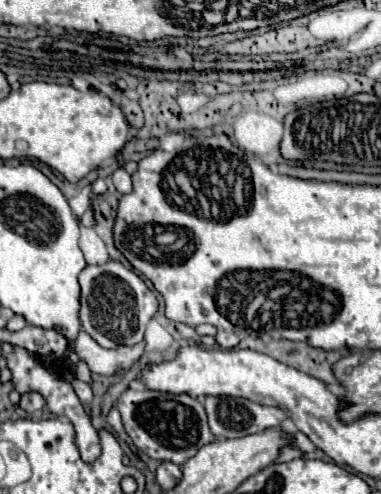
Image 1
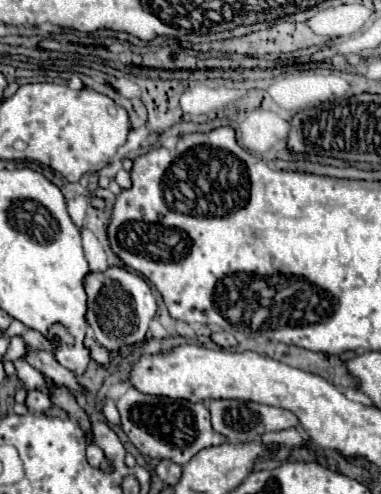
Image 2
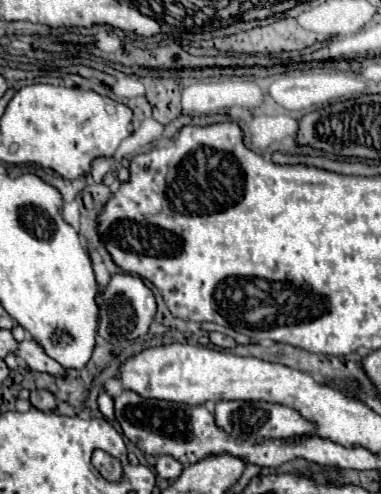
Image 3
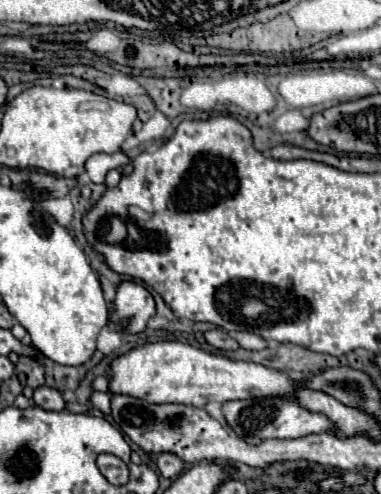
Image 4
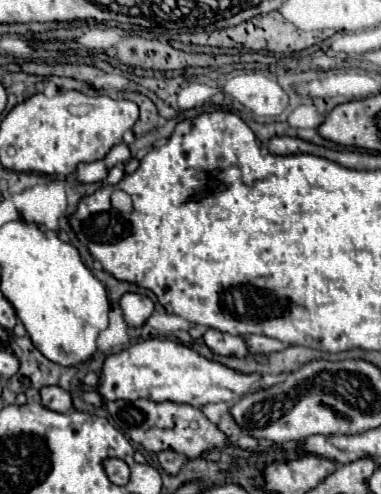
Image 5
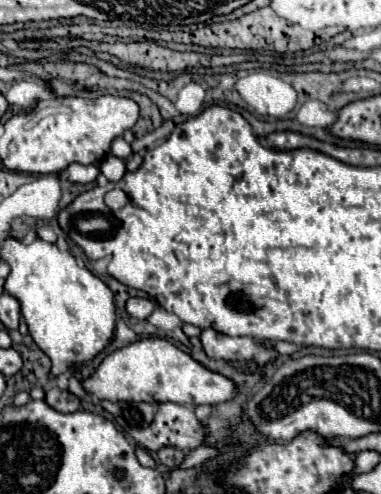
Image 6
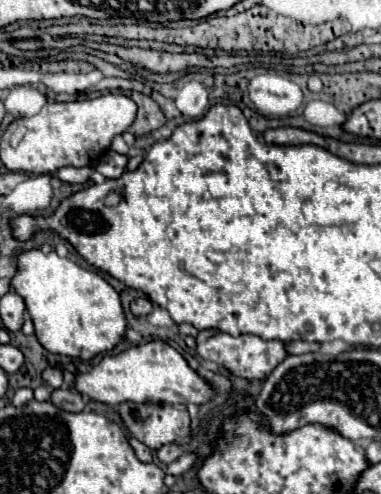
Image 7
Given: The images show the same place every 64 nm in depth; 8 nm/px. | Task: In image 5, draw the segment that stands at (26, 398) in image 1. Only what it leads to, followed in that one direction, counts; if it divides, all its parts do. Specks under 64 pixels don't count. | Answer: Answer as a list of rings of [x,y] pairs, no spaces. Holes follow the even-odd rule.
[[[44,386],[40,388],[40,402],[42,406],[54,412],[68,412],[72,410],[72,396],[70,392],[62,390],[60,386]]]

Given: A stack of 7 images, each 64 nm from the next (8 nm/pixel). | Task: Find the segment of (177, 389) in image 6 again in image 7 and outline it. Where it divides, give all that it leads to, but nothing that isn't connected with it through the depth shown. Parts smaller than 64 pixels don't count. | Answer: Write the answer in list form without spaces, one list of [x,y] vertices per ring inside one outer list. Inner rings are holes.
[[[164,340],[132,346],[116,356],[104,356],[90,372],[76,376],[76,390],[92,400],[118,406],[122,402],[160,402],[160,404],[206,404],[216,396],[216,388],[194,372],[186,358]]]

